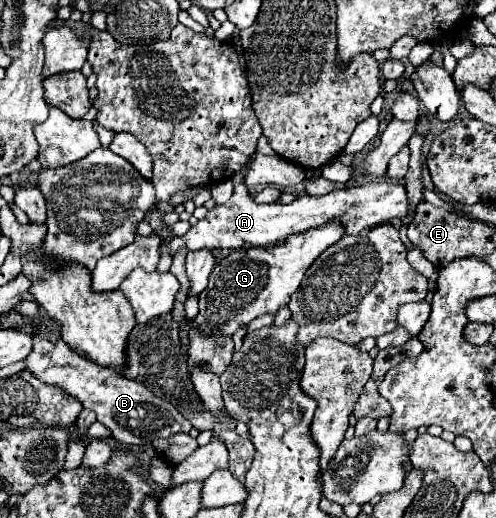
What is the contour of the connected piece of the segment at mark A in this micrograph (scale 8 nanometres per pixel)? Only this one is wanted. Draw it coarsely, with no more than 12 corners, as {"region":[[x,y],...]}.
{"region":[[236,173],[224,205],[180,247],[272,247],[340,219],[348,235],[408,213],[398,183],[364,183],[290,205],[258,205]]}

